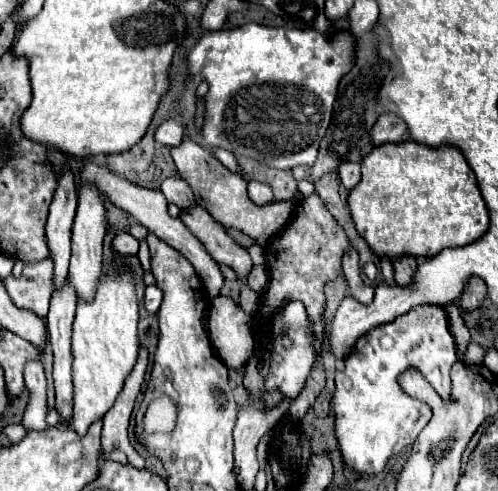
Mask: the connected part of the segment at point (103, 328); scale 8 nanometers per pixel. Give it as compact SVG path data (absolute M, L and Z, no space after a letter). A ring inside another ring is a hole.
M114 260L114 270L102 274L92 300L78 298L72 324L72 356L74 356L74 412L72 426L84 436L88 426L102 418L116 402L126 376L138 356L138 298L134 276L126 264Z

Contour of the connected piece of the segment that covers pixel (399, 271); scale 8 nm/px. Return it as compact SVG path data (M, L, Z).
M398 256L392 260L392 268L394 268L394 280L396 284L410 284L410 278L414 276L414 270L416 270L416 264L418 260L414 256Z

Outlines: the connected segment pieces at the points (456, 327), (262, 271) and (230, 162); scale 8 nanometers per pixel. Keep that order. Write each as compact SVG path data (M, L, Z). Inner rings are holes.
M450 304L450 306L446 306L446 312L448 312L448 318L450 318L452 334L454 334L456 344L458 344L458 356L462 358L462 356L464 356L464 350L466 350L466 346L468 346L468 342L470 342L470 332L468 332L468 328L466 328L462 316L460 316L458 306Z
M254 266L248 274L248 286L256 292L256 294L262 294L264 288L266 288L266 282L268 282L268 276L266 276L266 268L264 266Z
M216 149L214 150L214 155L229 170L232 170L232 172L236 172L238 174L242 174L242 170L240 166L238 166L233 154L223 149Z

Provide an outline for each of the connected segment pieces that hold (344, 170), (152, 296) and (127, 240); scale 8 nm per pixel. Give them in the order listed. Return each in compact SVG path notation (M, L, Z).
M346 162L340 166L340 178L342 184L350 190L360 182L360 164L358 162Z
M156 284L148 286L146 288L146 310L148 312L158 312L160 302L162 302L162 290Z
M120 232L114 238L114 252L122 256L134 256L138 254L138 240L128 232Z

